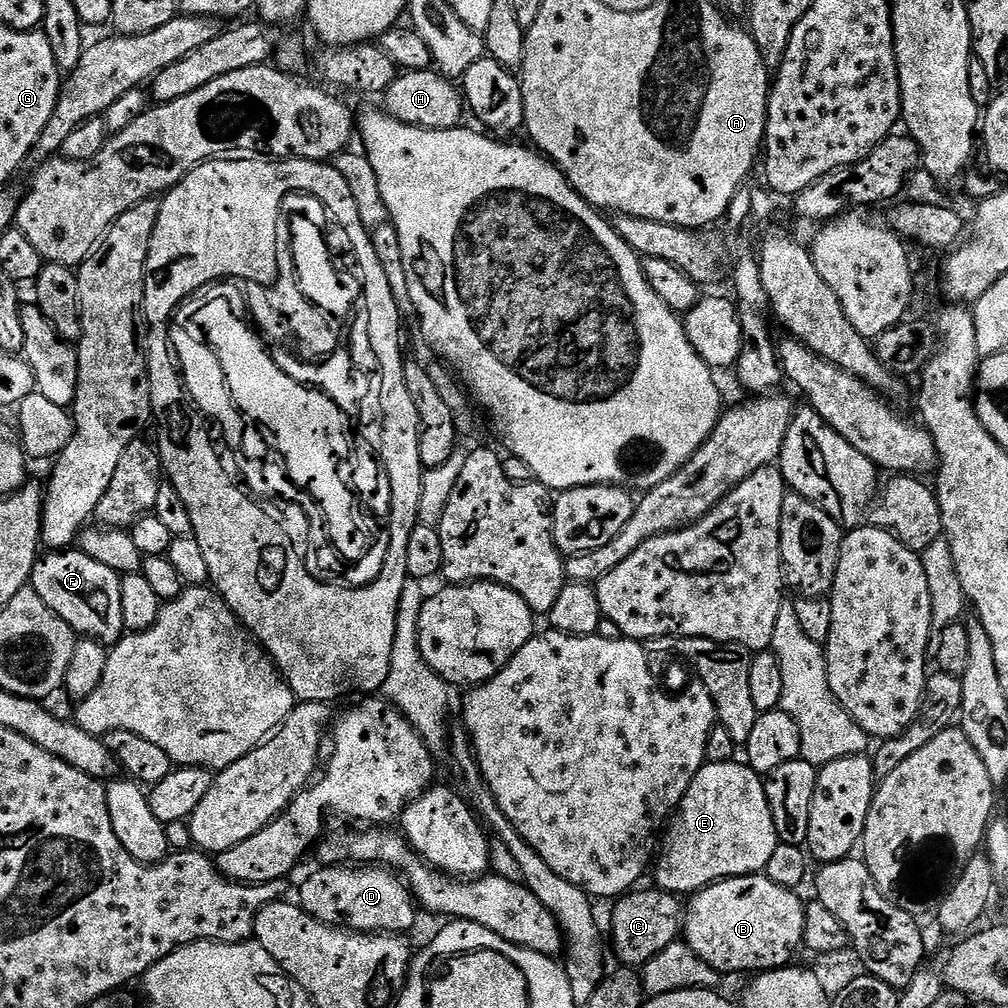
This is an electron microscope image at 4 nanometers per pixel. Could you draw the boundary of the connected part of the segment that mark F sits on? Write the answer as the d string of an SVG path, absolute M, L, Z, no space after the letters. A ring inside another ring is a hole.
M52 550L37 559L30 586L66 622L72 631L84 638L99 640L105 646L115 645L125 635L124 618L122 616L122 579L121 573L110 570L110 566L102 566L102 562L94 562L85 552L79 550Z

